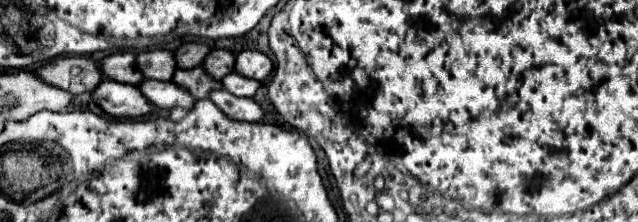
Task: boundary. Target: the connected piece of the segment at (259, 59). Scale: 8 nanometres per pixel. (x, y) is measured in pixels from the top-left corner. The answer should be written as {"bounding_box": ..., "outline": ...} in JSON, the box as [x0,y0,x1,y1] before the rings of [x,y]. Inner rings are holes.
{"bounding_box":[235,50,273,80],"outline":[[[243,50],[235,56],[235,72],[245,76],[245,78],[253,78],[253,80],[265,80],[271,72],[273,64],[271,60],[259,52],[259,50]]]}

